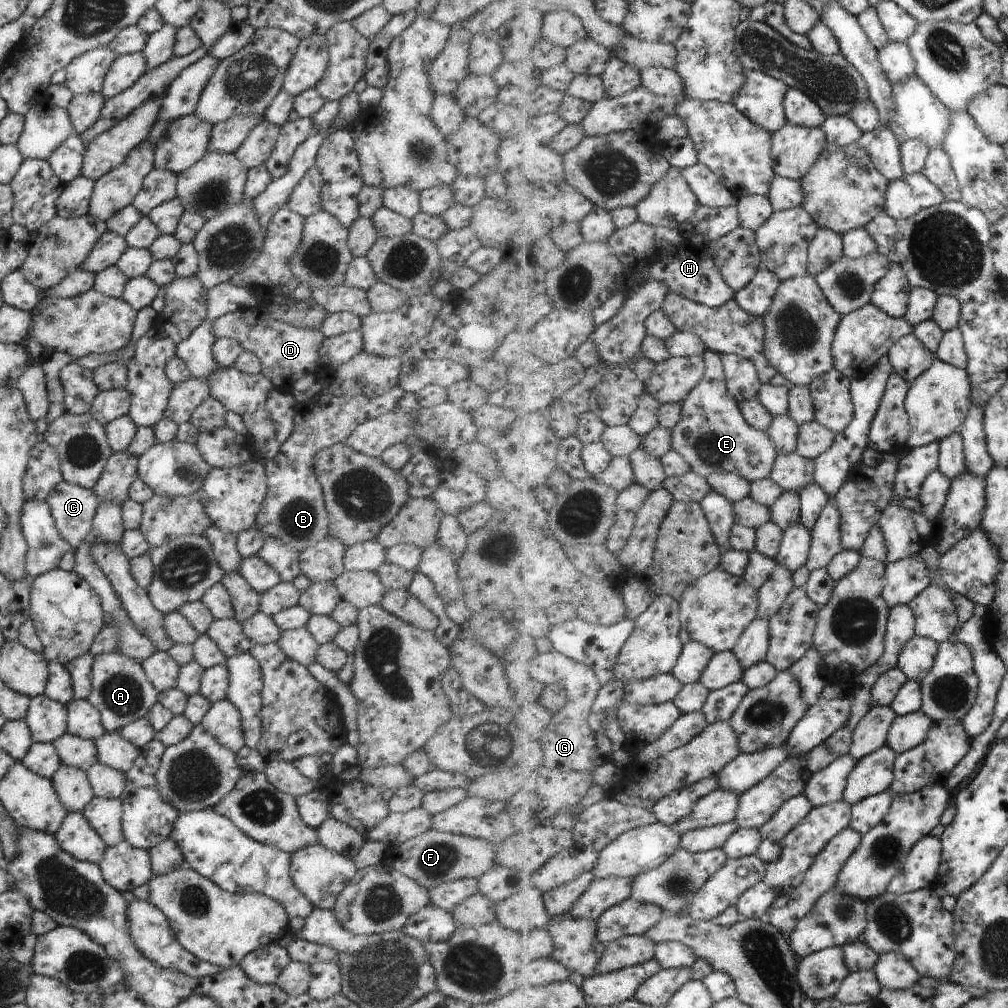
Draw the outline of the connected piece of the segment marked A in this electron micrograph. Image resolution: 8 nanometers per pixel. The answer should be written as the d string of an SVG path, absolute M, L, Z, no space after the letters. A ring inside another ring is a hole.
M104 653L93 656L91 691L88 702L100 713L106 733L121 730L135 720L148 717L157 702L157 692L141 664L121 654Z

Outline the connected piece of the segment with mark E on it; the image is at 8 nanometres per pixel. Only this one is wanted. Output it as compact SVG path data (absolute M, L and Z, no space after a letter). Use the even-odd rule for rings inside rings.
M707 349L703 356L706 358L707 364L705 377L701 384L683 402L684 418L673 430L674 450L687 458L688 462L692 464L693 472L698 472L700 476L707 479L710 474L717 473L718 470L741 474L752 482L770 478L778 460L777 445L773 442L769 433L749 423L742 412L741 403L730 394L723 356L710 349Z

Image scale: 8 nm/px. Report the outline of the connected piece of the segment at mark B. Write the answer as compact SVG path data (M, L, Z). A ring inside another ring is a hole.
M396 386L386 392L386 394L376 396L366 396L364 394L340 394L330 395L321 394L314 395L309 401L304 403L296 403L296 414L293 418L293 431L290 438L280 445L280 452L276 458L266 460L263 459L262 464L265 466L268 482L268 492L266 498L256 514L255 526L263 532L264 536L276 538L278 542L282 542L290 550L296 552L304 552L304 549L309 546L314 546L329 535L328 526L330 520L328 510L324 502L324 496L321 486L316 480L314 474L314 456L318 450L324 450L334 444L345 442L346 438L352 434L352 431L362 422L370 418L386 414L390 410L397 408L398 400L404 396L404 390L400 386Z

